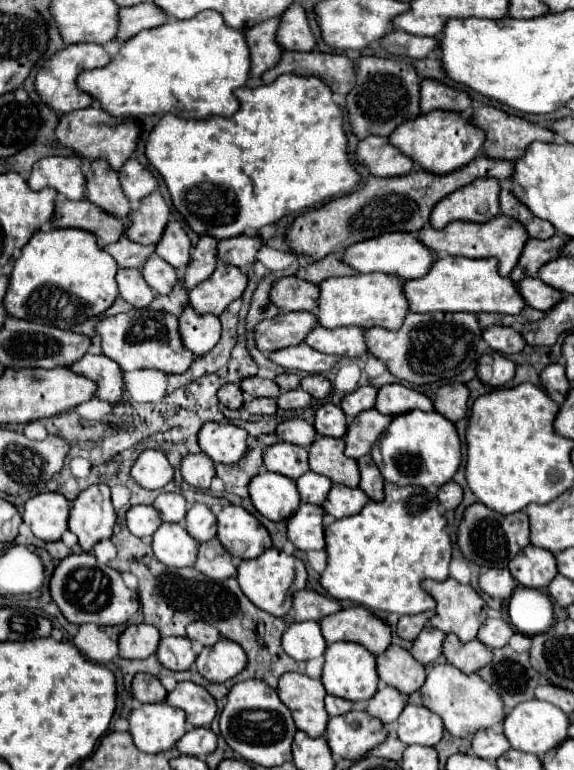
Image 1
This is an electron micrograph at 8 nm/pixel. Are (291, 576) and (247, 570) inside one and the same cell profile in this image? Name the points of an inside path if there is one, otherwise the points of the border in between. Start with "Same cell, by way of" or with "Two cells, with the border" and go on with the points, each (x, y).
Same cell, by way of (286, 573), (275, 578)

